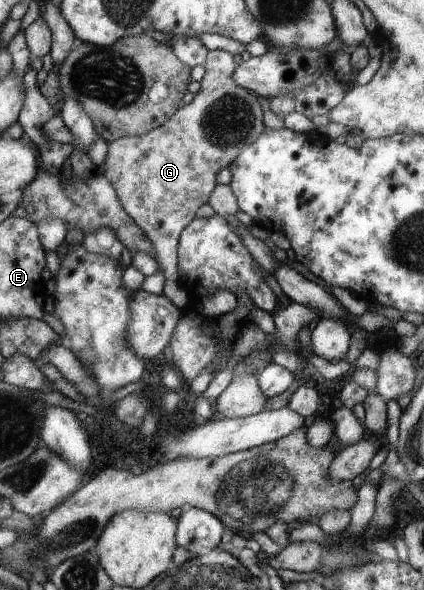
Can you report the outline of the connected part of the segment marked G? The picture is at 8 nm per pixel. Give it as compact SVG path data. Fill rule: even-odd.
M222 49L209 50L204 62L205 75L201 88L192 102L185 105L160 127L145 135L128 135L109 143L105 163L96 170L106 175L116 188L117 195L126 212L142 228L155 250L155 260L164 274L164 295L179 309L191 303L178 272L178 246L186 227L196 218L196 210L207 203L218 184L219 172L238 160L239 155L249 144L265 132L262 124L262 106L254 94L240 87L234 80L237 70L234 56Z

